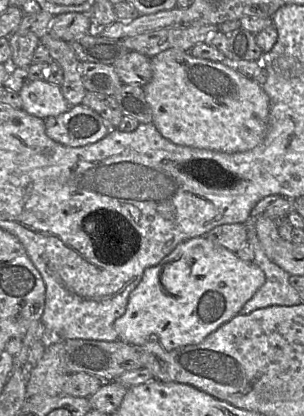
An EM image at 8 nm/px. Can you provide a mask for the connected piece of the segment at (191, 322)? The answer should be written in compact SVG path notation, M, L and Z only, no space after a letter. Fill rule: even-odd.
M198 236L178 244L158 264L145 269L139 284L130 293L125 313L114 322L120 341L142 346L156 340L166 351L200 343L223 323L239 314L243 305L264 284L264 272L245 262L225 247Z

